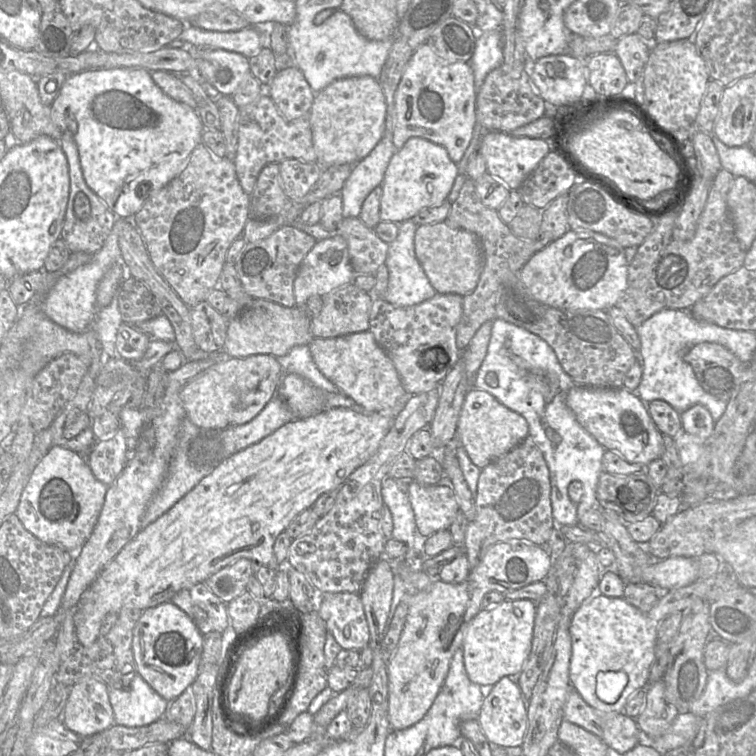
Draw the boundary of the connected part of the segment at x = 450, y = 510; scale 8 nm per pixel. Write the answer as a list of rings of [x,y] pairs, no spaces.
[[[413,480],[408,485],[407,494],[418,532],[426,538],[449,529],[460,509],[454,489],[447,481],[422,485]]]

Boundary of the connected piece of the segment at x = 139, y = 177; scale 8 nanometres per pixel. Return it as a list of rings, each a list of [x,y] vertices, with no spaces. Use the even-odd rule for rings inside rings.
[[[144,68],[95,69],[71,74],[50,107],[55,125],[62,132],[72,133],[87,185],[122,219],[132,219],[153,193],[185,169],[205,130],[197,110],[166,95]]]

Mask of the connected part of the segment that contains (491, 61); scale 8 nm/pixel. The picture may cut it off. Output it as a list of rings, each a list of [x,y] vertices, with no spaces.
[[[500,29],[478,32],[475,51],[470,61],[477,90],[483,84],[488,73],[500,67],[503,61]]]

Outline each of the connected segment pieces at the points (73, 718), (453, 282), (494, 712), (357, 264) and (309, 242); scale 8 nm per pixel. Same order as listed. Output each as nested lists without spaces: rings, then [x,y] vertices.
[[[81,678],[72,686],[63,713],[65,726],[83,737],[115,725],[108,686],[95,678]]]
[[[446,221],[418,225],[414,246],[416,257],[438,294],[464,297],[475,290],[484,266],[482,246],[476,234],[452,227]]]
[[[503,677],[491,688],[490,693],[485,697],[478,721],[483,733],[492,745],[498,747],[521,747],[528,726],[527,711],[528,702],[524,700],[518,684],[509,677]]]
[[[359,217],[343,218],[338,233],[347,242],[354,273],[375,275],[386,261],[389,244],[382,241],[375,230],[366,226]]]
[[[281,225],[270,236],[246,243],[235,263],[246,294],[254,299],[269,300],[285,307],[296,306],[294,280],[298,269],[316,240],[296,225]]]

